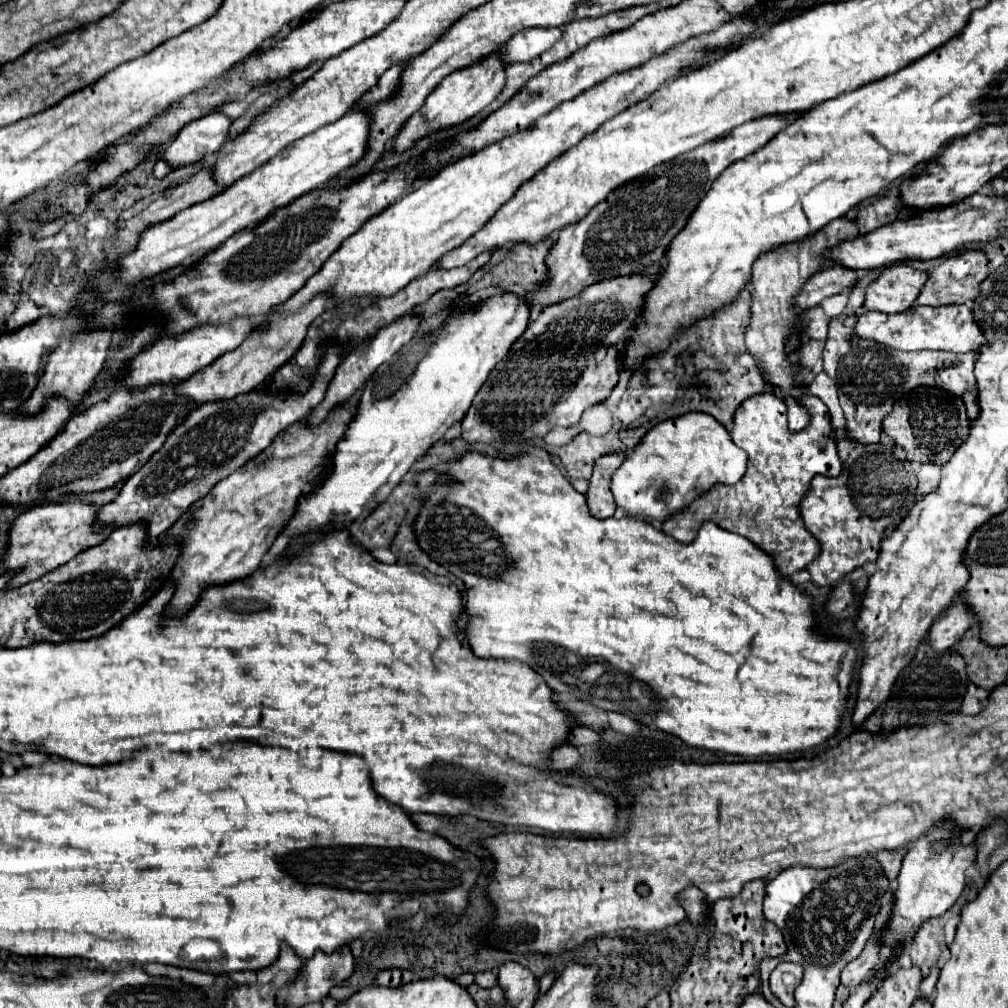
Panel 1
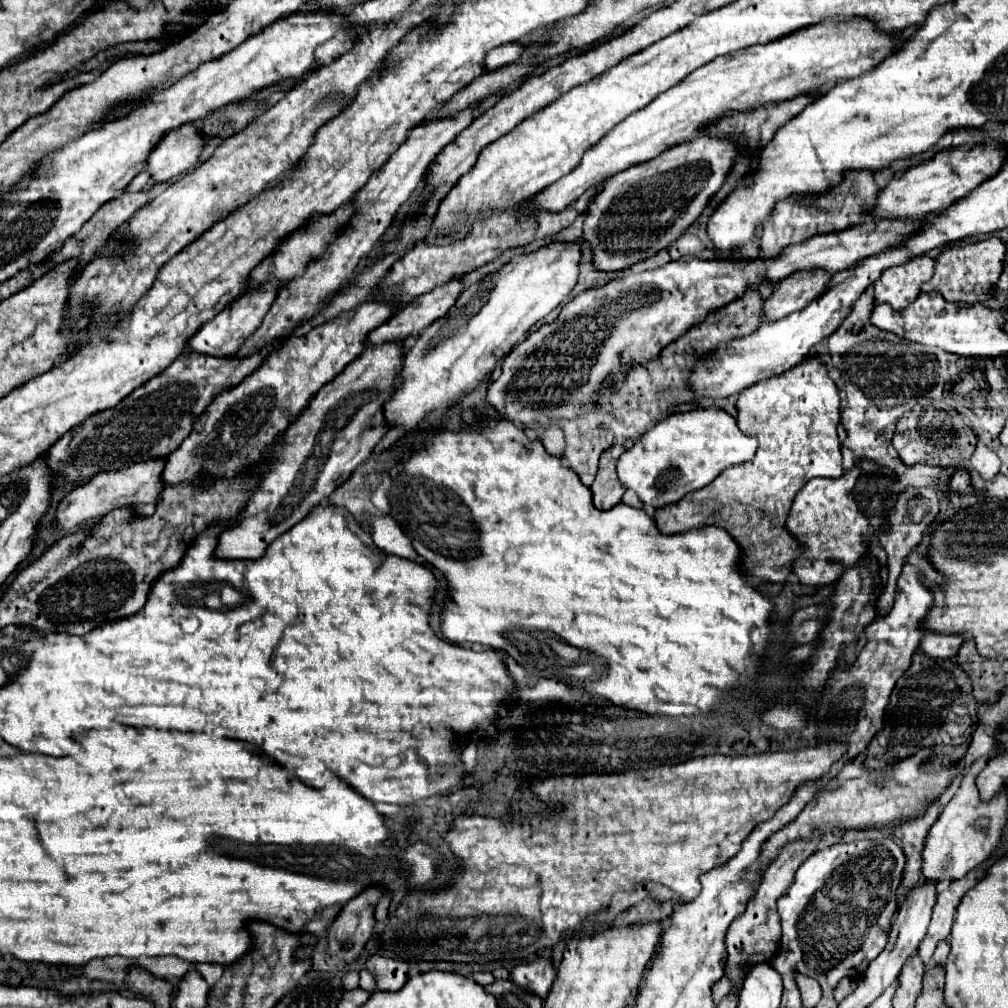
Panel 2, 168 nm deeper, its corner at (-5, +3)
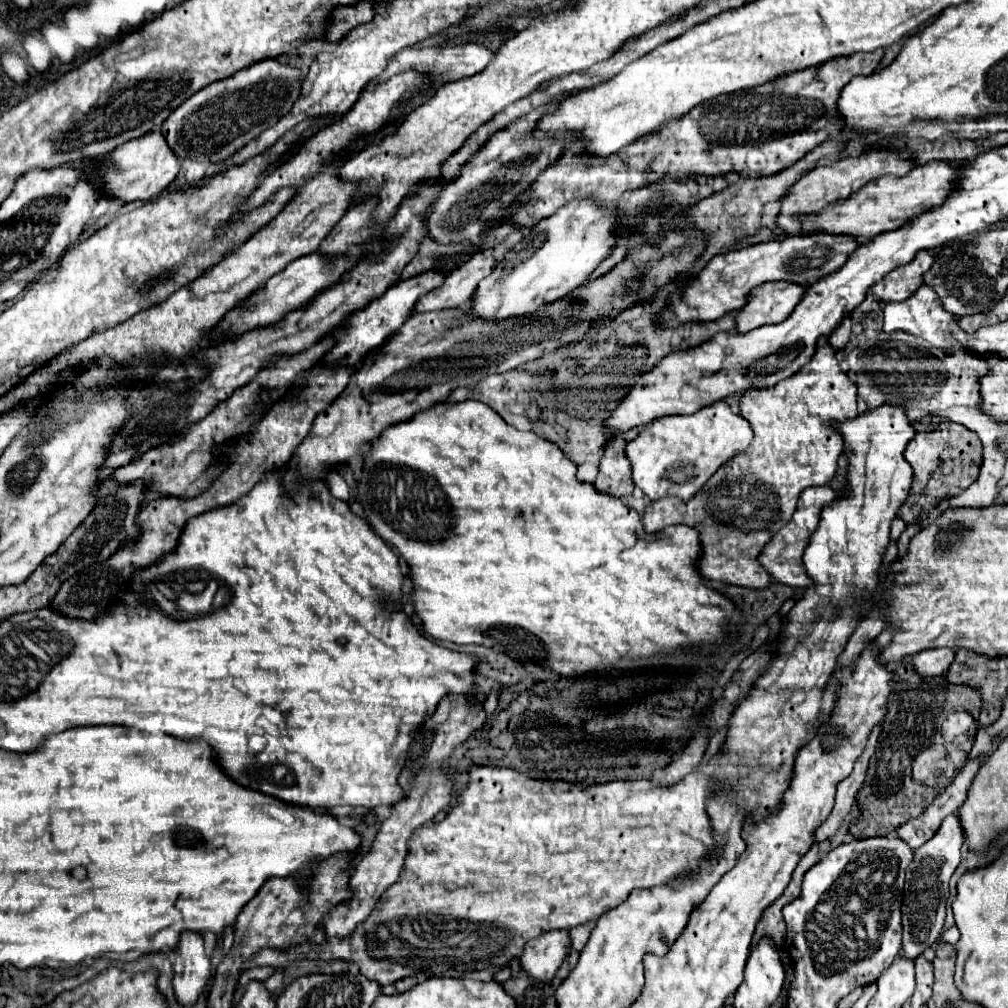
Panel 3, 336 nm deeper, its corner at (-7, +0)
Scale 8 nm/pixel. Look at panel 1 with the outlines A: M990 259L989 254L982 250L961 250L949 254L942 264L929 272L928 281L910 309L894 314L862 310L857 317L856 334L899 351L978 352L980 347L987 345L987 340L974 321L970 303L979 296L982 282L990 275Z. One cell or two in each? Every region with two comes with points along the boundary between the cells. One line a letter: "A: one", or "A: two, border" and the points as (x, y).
A: two, border (969, 304), (939, 306), (923, 304), (911, 307)

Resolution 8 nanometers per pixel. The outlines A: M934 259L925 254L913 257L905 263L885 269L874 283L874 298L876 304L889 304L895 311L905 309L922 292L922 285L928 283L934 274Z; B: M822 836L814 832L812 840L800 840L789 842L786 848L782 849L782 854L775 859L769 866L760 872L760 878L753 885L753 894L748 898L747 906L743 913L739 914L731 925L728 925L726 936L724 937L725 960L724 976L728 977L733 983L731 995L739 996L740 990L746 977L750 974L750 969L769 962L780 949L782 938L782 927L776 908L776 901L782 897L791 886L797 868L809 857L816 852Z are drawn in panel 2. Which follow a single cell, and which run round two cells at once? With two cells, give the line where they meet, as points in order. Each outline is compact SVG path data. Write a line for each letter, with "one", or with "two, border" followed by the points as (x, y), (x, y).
A: one
B: one

